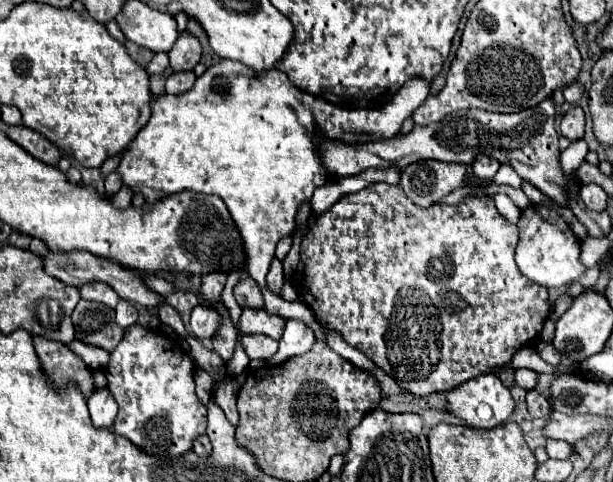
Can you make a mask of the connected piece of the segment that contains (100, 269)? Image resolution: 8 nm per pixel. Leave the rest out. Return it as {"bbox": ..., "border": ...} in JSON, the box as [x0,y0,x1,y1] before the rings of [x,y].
{"bbox":[39,251,163,307],"border":[[[47,251],[47,255],[39,255],[41,261],[43,261],[43,267],[49,275],[57,277],[59,281],[67,283],[67,285],[73,285],[73,287],[81,287],[83,283],[91,283],[91,281],[103,281],[107,285],[111,285],[115,289],[115,293],[121,297],[121,299],[127,299],[127,301],[135,301],[139,305],[145,305],[145,307],[157,307],[159,301],[163,299],[161,295],[157,295],[155,291],[151,291],[149,287],[145,287],[139,279],[137,273],[131,273],[127,271],[125,267],[121,267],[119,263],[111,261],[111,259],[105,259],[105,257],[97,257],[93,253],[87,253],[87,251]]]}

